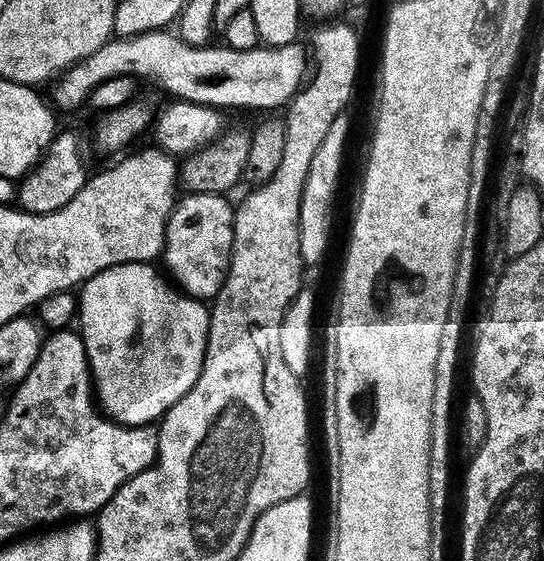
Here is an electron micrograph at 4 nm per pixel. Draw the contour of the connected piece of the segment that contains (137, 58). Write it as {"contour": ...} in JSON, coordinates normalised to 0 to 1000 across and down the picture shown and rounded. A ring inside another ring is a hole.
{"contour":[[[316,53],[224,64],[200,71],[173,89],[165,103],[145,107],[123,121],[94,152],[92,178],[112,201],[140,200],[153,185],[156,189],[164,184],[169,162],[186,153],[188,146],[211,135],[244,135],[259,144],[296,143],[311,173],[347,178],[353,185],[379,185],[399,196],[515,196],[551,162],[568,127],[570,100],[555,78],[546,75],[509,86],[472,82],[460,89],[430,89],[417,82],[390,86],[392,82],[344,78]]]}

